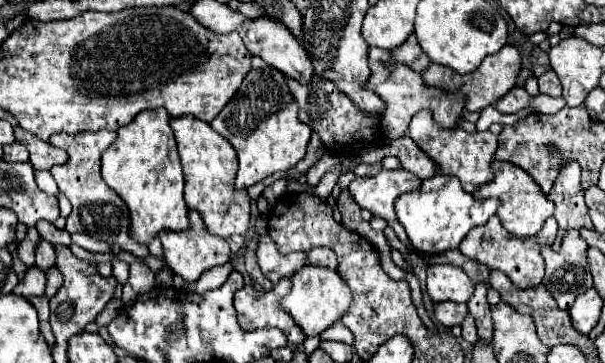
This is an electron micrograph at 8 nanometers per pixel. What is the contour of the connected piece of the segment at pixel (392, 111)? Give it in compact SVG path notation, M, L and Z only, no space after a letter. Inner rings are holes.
M370 47L368 64L372 71L372 75L368 79L368 89L378 93L378 97L386 103L386 111L382 115L382 131L388 139L398 139L398 137L406 135L408 123L418 111L430 111L432 119L444 129L458 127L458 121L462 119L462 111L465 107L463 95L424 87L420 73L410 71L410 67L402 67L400 63L394 63L394 59L390 59L390 53L386 49ZM384 63L390 63L390 67L384 67Z

